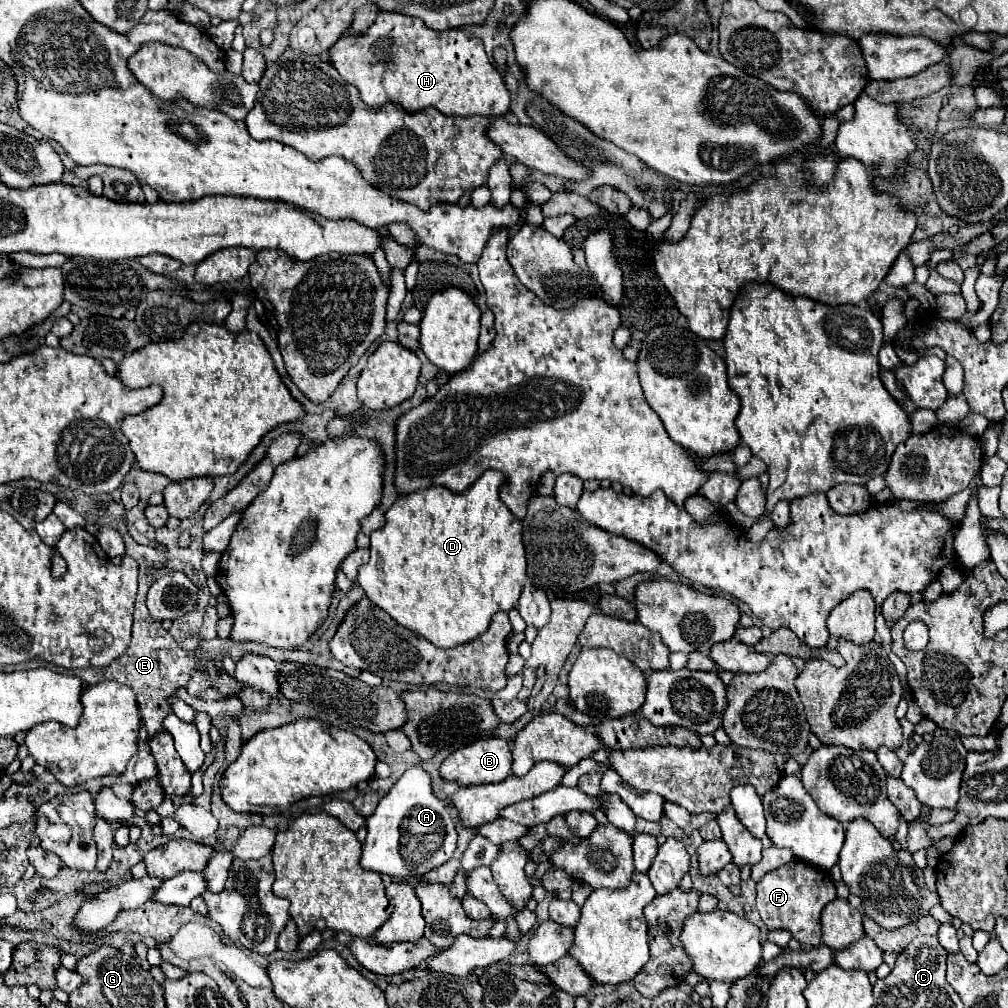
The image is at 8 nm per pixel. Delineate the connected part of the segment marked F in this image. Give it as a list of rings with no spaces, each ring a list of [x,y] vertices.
[[[792,860],[784,864],[778,870],[768,872],[758,884],[756,884],[756,908],[760,912],[762,922],[770,928],[782,928],[792,934],[794,940],[808,944],[808,946],[820,946],[822,944],[822,930],[820,930],[820,912],[822,908],[836,898],[836,886],[830,880],[830,874],[820,868],[814,868],[812,864],[806,864],[802,860]]]

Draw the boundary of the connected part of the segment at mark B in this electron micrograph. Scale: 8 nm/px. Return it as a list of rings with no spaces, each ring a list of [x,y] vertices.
[[[480,738],[454,754],[450,754],[440,774],[444,780],[454,780],[460,786],[502,782],[510,776],[512,752],[504,738]]]

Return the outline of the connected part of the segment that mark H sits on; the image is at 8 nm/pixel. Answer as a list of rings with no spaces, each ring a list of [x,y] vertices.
[[[378,12],[372,26],[362,34],[344,34],[330,50],[330,64],[340,72],[340,76],[354,84],[366,106],[376,108],[386,102],[402,106],[406,112],[418,112],[426,108],[436,108],[444,116],[486,116],[498,118],[510,110],[510,92],[504,86],[500,72],[490,64],[484,44],[480,38],[466,34],[462,30],[430,30],[422,20],[396,14]]]

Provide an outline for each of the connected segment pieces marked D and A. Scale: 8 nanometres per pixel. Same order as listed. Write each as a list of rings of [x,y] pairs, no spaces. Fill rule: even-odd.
[[[484,472],[468,490],[464,490],[462,494],[454,494],[448,488],[442,486],[430,486],[422,492],[412,492],[412,494],[404,494],[400,496],[390,510],[386,512],[386,526],[380,530],[374,530],[370,534],[370,562],[366,566],[360,568],[358,572],[358,582],[364,588],[366,596],[370,598],[372,604],[384,608],[398,624],[410,628],[416,634],[422,634],[428,642],[432,642],[438,648],[454,648],[458,644],[464,644],[468,640],[474,640],[476,636],[480,636],[482,632],[486,632],[492,614],[496,614],[498,610],[512,610],[518,604],[520,592],[524,588],[524,580],[528,578],[526,574],[526,548],[522,544],[522,520],[518,520],[512,510],[502,502],[500,498],[500,488],[506,484],[506,476],[502,476],[502,472]]]
[[[414,766],[402,774],[392,790],[380,800],[378,808],[368,818],[366,828],[368,836],[360,858],[362,868],[394,878],[412,874],[422,876],[428,870],[448,862],[456,850],[458,834],[450,806],[434,794],[432,778],[420,766]]]

